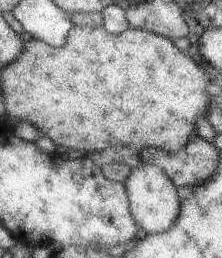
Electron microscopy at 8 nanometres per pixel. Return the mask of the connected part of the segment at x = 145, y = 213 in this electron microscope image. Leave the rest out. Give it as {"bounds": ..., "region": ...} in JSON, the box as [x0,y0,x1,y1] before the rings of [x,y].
{"bounds":[125,164,182,234],"region":[[[143,164],[133,167],[125,183],[130,199],[130,208],[138,226],[147,234],[156,234],[167,231],[174,226],[180,216],[182,201],[179,187],[167,175],[164,169],[155,164]]]}

